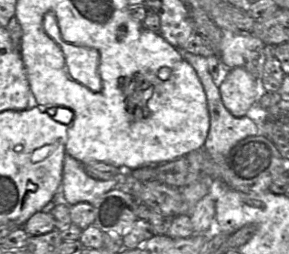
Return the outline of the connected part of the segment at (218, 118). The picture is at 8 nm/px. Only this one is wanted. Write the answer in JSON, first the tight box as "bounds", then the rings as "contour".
{"bounds":[179,49,264,162],"contour":[[[179,49],[179,52],[183,54],[184,59],[194,68],[205,91],[210,116],[210,126],[204,143],[204,149],[214,162],[224,160],[232,148],[244,138],[255,135],[264,135],[256,120],[252,120],[247,115],[243,117],[235,117],[225,108],[220,96],[219,86],[214,83],[208,72],[207,58],[186,52],[182,49]]]}

